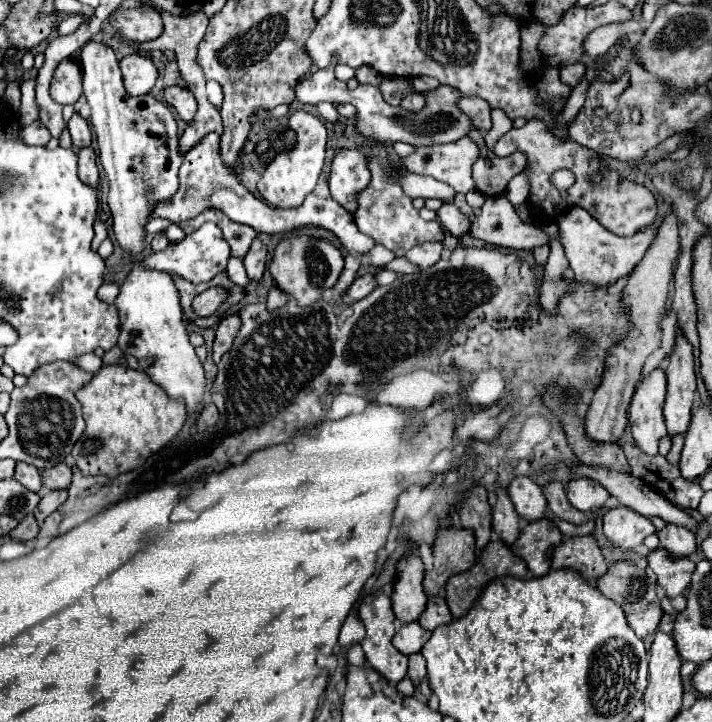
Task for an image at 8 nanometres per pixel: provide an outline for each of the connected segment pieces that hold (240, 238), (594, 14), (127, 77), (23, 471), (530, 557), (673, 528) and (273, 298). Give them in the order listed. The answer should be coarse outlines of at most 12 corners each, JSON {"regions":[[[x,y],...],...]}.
{"regions":[[[214,209],[180,223],[184,233],[212,221],[222,229],[232,257],[244,257],[258,237],[252,227],[226,219]],[[620,3],[572,7],[546,29],[538,49],[550,65],[564,67],[596,59],[582,49],[600,25],[628,21]],[[132,53],[120,61],[130,95],[146,95],[158,71],[150,57]],[[16,463],[14,479],[30,491],[40,491],[40,471]],[[544,517],[528,523],[510,549],[534,577],[550,571],[560,529]],[[668,523],[656,531],[660,547],[690,557],[696,537],[682,525]],[[276,287],[268,293],[268,309],[276,311],[286,305],[288,295]]]}

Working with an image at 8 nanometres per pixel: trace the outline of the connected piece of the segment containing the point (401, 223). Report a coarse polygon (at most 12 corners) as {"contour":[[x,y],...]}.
{"contour":[[384,143],[370,149],[372,179],[356,195],[356,227],[396,257],[442,241],[398,183]]}

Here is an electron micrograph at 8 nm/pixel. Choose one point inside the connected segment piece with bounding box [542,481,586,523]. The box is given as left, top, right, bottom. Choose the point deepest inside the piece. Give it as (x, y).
(559, 505)

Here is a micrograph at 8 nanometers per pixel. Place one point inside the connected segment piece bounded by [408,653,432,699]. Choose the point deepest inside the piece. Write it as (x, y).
(416, 667)

